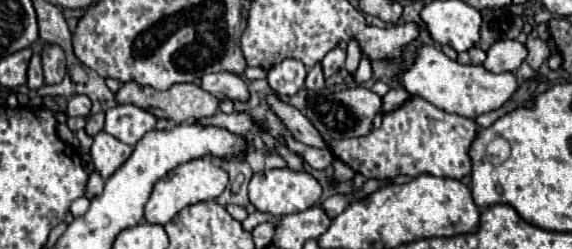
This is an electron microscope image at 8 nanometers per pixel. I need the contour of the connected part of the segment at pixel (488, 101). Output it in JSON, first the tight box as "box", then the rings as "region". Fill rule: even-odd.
{"box":[395,45,517,119],"region":[[[421,45],[417,49],[413,65],[395,75],[395,81],[405,87],[413,97],[421,97],[447,113],[455,113],[469,119],[495,111],[495,107],[501,107],[505,101],[509,101],[509,97],[517,89],[517,79],[513,73],[495,75],[483,65],[461,65],[449,59],[435,45]]]}

